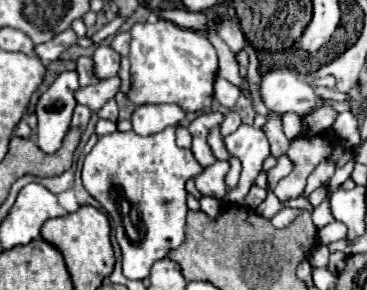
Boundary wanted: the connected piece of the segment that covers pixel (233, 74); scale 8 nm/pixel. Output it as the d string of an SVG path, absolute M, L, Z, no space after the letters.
M208 26L208 40L214 44L216 52L218 52L218 74L222 74L228 82L240 86L242 78L240 78L240 70L238 70L238 62L234 58L234 52L224 44L224 40L214 32L214 26Z

